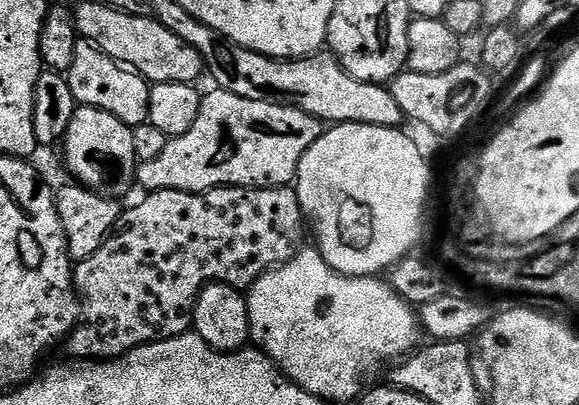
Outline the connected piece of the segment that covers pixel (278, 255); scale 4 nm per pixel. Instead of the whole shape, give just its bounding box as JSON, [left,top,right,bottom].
[65,186,305,361]

